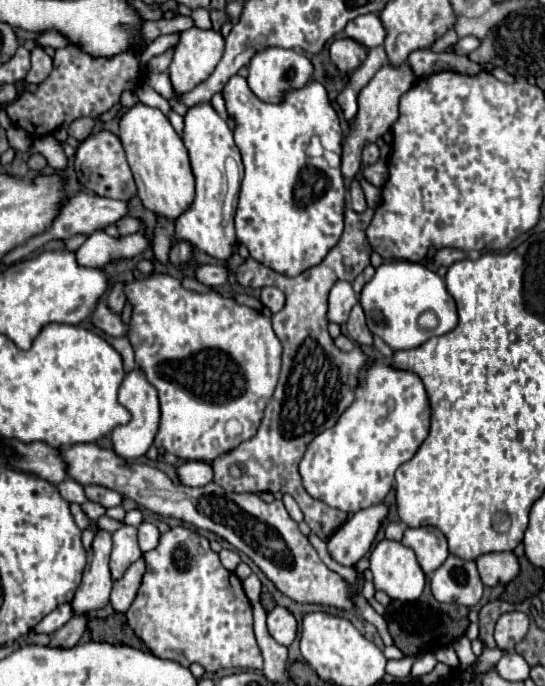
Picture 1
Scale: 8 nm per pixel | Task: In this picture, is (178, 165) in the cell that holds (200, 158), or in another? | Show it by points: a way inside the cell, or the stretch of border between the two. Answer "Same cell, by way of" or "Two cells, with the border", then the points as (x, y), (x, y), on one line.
Two cells, with the border (175, 221), (188, 209), (195, 195), (195, 177), (193, 176), (189, 153), (184, 145), (182, 136)

